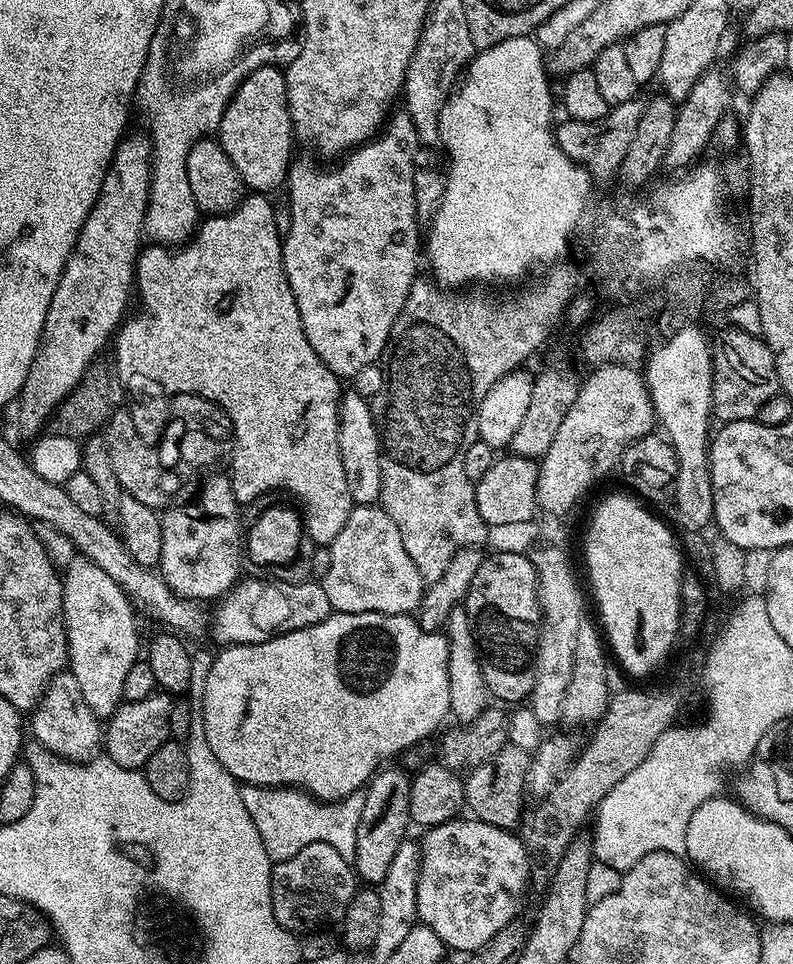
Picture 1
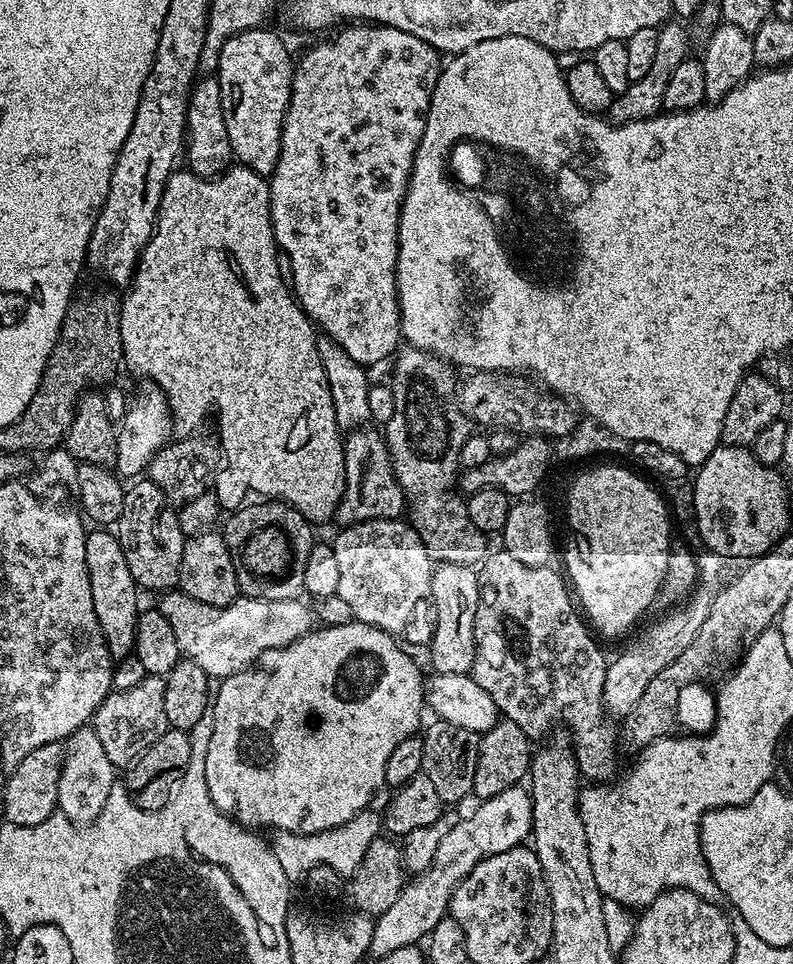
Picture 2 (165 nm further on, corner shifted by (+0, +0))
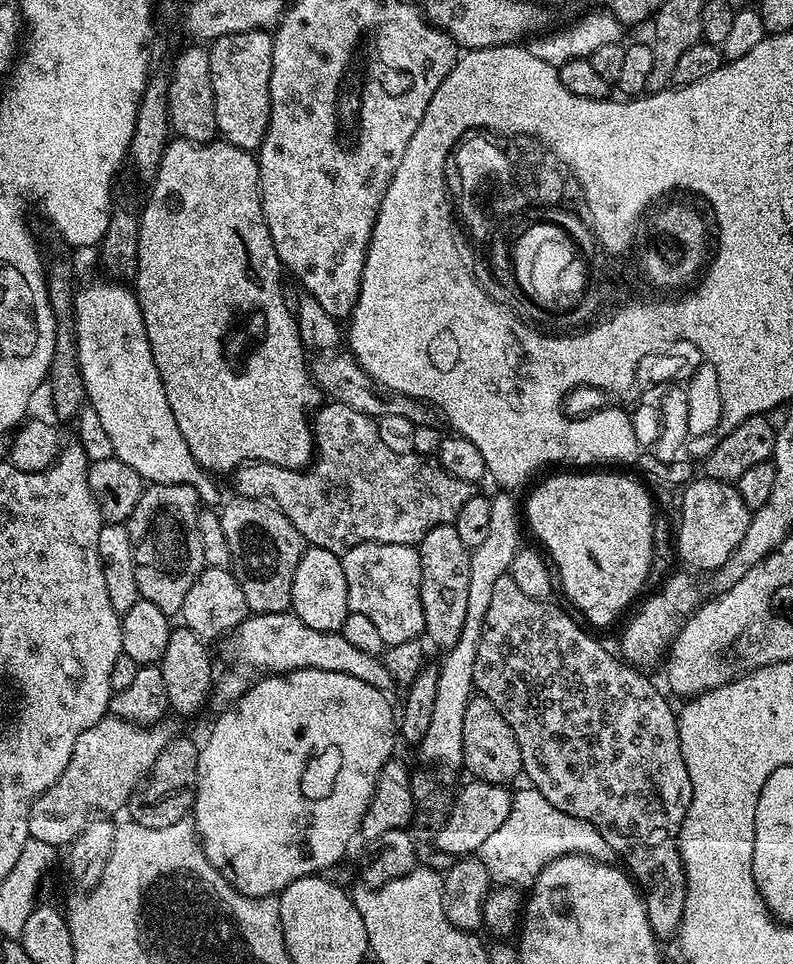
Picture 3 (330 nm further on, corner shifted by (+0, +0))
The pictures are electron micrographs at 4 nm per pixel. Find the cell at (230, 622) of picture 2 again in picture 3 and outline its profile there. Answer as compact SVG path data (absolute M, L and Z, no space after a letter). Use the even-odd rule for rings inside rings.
M290 610L250 614L235 628L235 636L239 659L264 674L283 674L299 668L317 668L362 678L362 682L383 693L387 693L388 687L394 684L394 679L380 656L371 656L364 650L350 646L350 642L346 642L340 632L310 630L310 626L306 626L306 622L302 622Z

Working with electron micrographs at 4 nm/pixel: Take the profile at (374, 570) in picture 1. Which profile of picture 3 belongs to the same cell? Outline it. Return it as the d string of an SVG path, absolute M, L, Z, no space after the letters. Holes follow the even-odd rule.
M353 544L340 556L342 570L346 574L346 594L349 612L363 614L382 634L382 642L393 645L410 642L424 632L424 611L420 597L420 554L410 544Z

